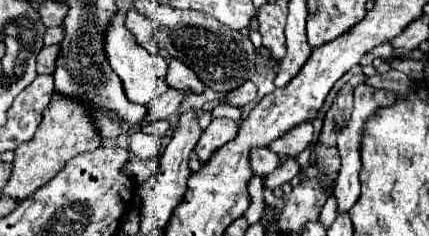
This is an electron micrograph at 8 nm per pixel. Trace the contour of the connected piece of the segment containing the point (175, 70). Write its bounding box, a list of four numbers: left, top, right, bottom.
[166,57,204,93]

